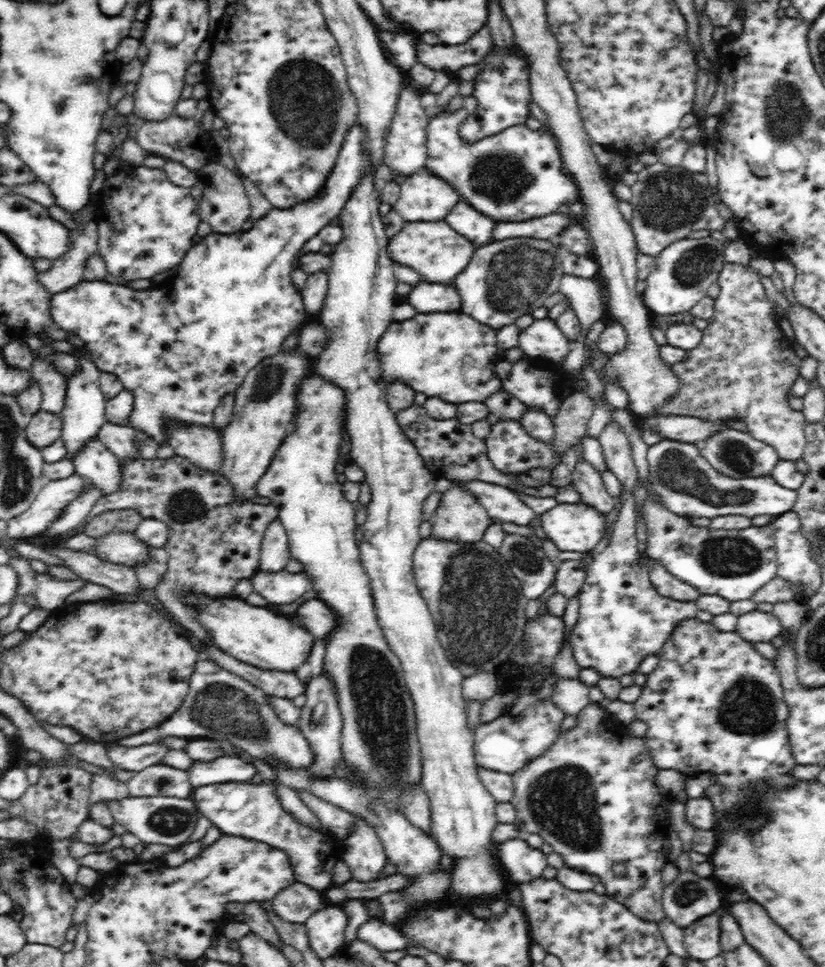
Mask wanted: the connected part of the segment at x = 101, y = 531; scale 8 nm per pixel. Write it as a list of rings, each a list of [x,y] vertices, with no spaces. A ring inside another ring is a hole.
[[[134,509],[106,511],[92,518],[82,532],[94,539],[108,536],[112,532],[135,533],[142,520],[143,517]]]

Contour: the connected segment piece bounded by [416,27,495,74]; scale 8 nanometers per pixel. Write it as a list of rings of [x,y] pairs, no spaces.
[[[483,27],[465,44],[430,46],[424,42],[416,42],[416,57],[418,63],[434,71],[452,74],[464,66],[479,64],[490,54],[490,50],[494,50],[494,46],[490,30]]]

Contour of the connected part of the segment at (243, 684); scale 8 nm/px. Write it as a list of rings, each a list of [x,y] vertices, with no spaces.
[[[200,657],[194,667],[188,694],[180,708],[169,719],[162,721],[150,730],[120,739],[119,745],[123,747],[142,746],[156,743],[164,736],[177,736],[187,740],[195,737],[216,738],[216,740],[232,742],[234,747],[238,747],[254,758],[260,758],[270,767],[281,764],[281,766],[288,766],[293,770],[296,770],[296,768],[308,769],[314,762],[314,755],[312,755],[312,749],[308,747],[308,740],[297,725],[288,725],[279,719],[271,705],[267,703],[269,701],[267,698],[268,694],[262,692],[260,687],[250,684],[234,672],[228,672],[227,669],[220,667],[211,660]]]

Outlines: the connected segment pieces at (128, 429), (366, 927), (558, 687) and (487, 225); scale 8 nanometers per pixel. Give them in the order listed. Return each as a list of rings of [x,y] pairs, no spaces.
[[[104,422],[97,438],[102,441],[112,454],[119,460],[135,461],[139,459],[140,447],[136,445],[136,429],[130,426],[118,426],[111,422]]]
[[[368,919],[357,929],[357,938],[367,942],[380,951],[403,950],[408,946],[409,940],[396,926],[378,919]]]
[[[558,679],[551,692],[551,701],[565,714],[577,716],[590,703],[590,686],[579,679]]]
[[[458,202],[445,216],[445,221],[462,236],[472,242],[488,242],[496,224],[489,216],[476,212],[466,202]]]

